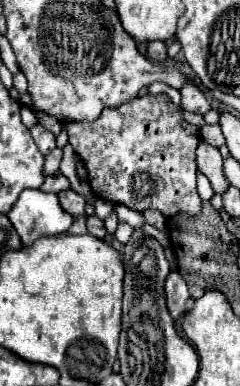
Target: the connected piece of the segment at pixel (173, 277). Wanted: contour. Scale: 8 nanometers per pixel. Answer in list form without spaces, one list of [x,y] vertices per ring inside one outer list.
[[[172,271],[172,273],[166,277],[164,291],[166,291],[166,305],[168,305],[168,311],[170,311],[170,317],[176,321],[176,319],[182,317],[184,311],[186,311],[186,301],[190,299],[188,285],[186,285],[186,281],[180,277],[178,271]]]

